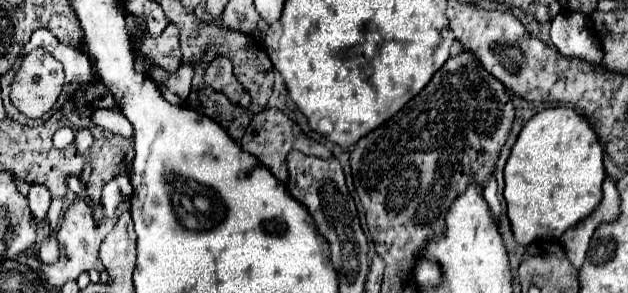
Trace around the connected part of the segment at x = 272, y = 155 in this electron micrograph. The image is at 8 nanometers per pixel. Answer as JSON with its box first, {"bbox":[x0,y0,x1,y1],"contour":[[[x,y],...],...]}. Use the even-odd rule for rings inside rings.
{"bbox":[240,109,332,183],"contour":[[[266,109],[264,113],[254,115],[254,119],[252,119],[252,123],[248,125],[248,129],[246,129],[244,139],[240,141],[240,145],[242,145],[244,151],[252,153],[266,169],[270,169],[270,173],[272,173],[280,183],[286,183],[286,181],[288,181],[286,155],[288,155],[290,149],[302,151],[304,155],[316,155],[316,157],[322,157],[322,159],[332,157],[332,153],[330,153],[324,145],[320,145],[320,143],[308,139],[308,137],[302,133],[302,129],[300,129],[294,121],[290,121],[290,119],[288,119],[282,111],[278,111],[278,109]]]}

